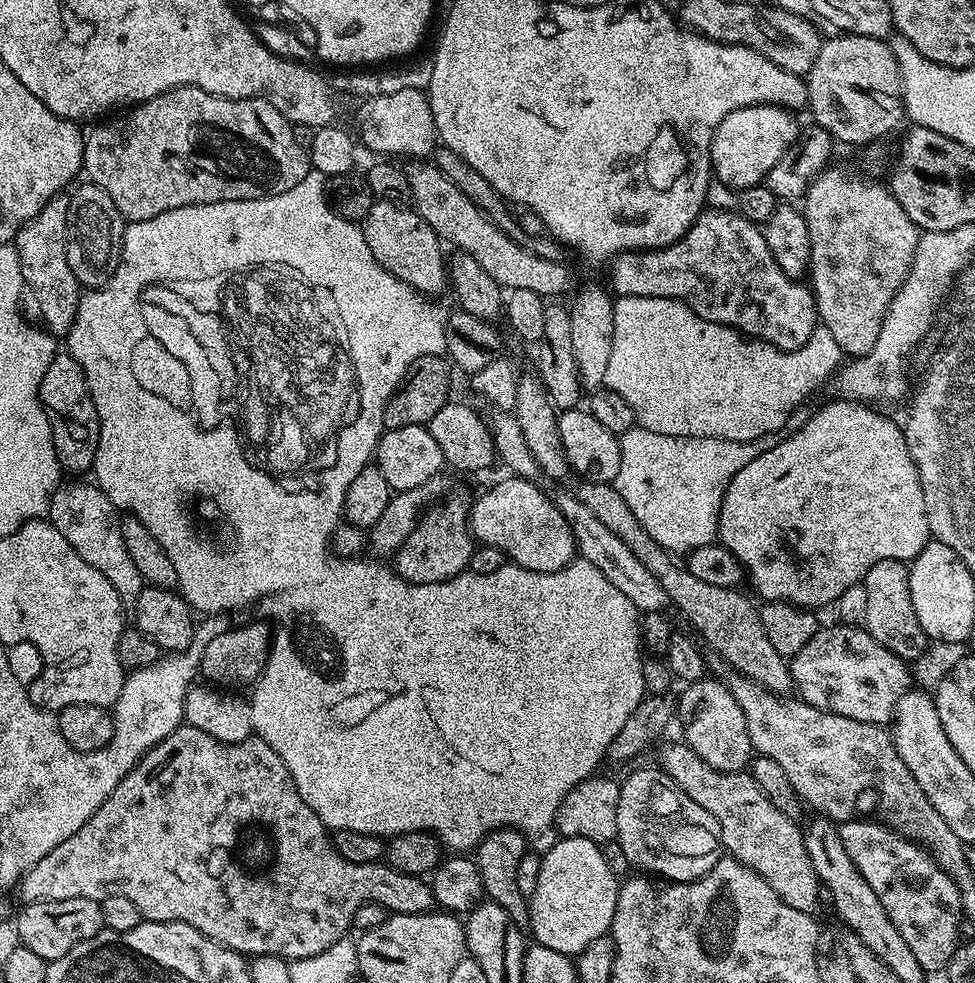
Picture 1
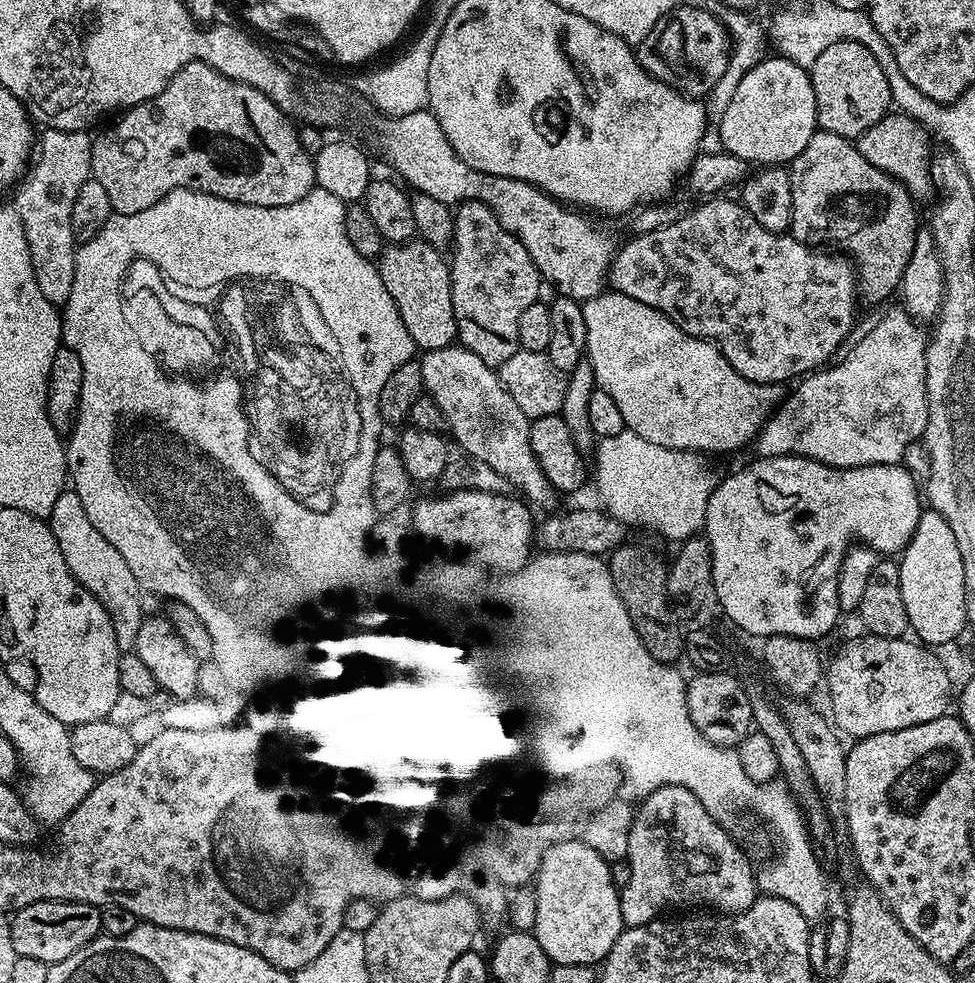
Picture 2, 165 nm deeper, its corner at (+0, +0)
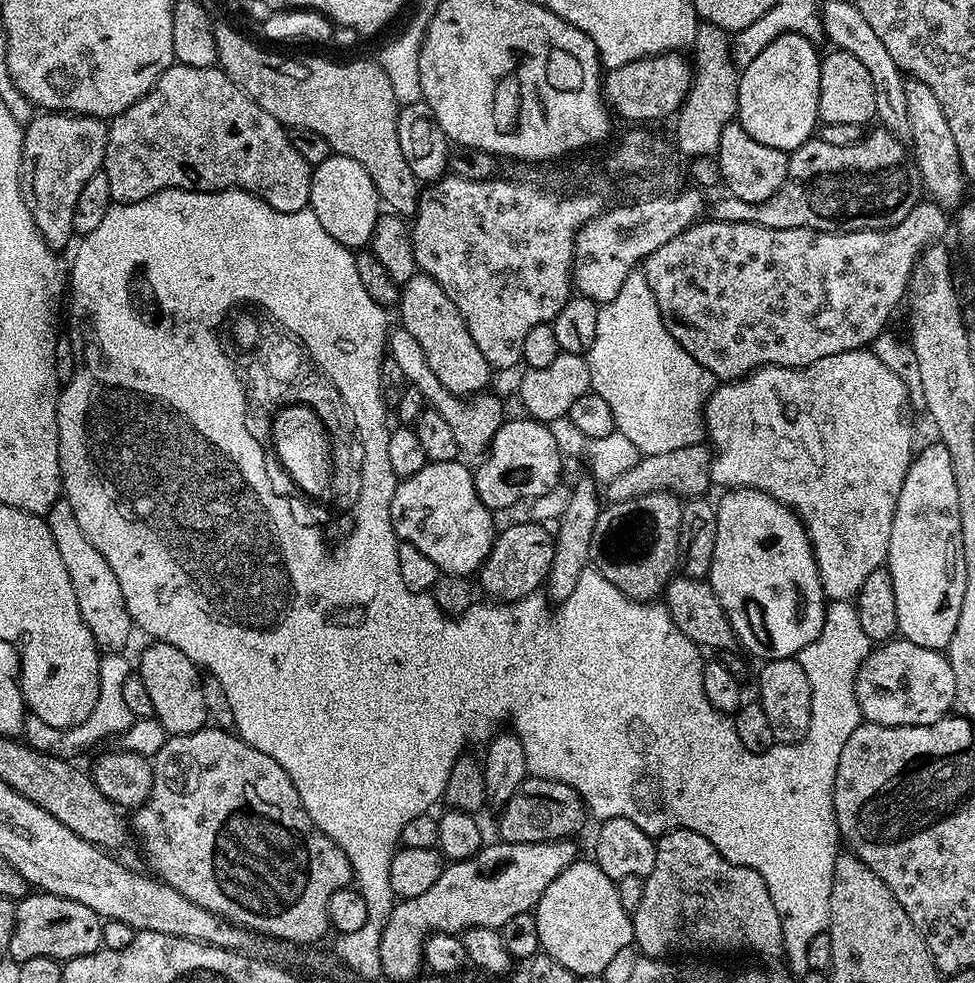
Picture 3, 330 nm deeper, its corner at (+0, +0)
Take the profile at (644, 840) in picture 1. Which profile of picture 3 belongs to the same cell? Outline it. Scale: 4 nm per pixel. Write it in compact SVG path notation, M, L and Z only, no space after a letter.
M675 828L673 832L666 832L656 840L654 870L650 870L650 874L644 877L642 902L638 902L638 910L634 910L630 915L632 918L632 938L635 947L640 947L644 951L641 953L648 958L668 958L673 955L671 952L757 952L760 956L777 955L779 957L784 947L782 922L778 918L778 910L774 910L774 902L770 898L770 890L766 886L762 874L722 858L722 854L718 854L716 847L702 834L698 834L694 830L686 830L685 828Z

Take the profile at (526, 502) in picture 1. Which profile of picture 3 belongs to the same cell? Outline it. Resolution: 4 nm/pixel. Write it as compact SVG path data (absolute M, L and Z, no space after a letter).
M459 459L429 462L425 468L418 470L418 474L403 477L397 483L390 502L390 522L396 531L397 541L418 547L443 575L471 577L490 554L498 535L498 524L492 521L493 509L487 508L482 498L478 498L473 469L460 463Z

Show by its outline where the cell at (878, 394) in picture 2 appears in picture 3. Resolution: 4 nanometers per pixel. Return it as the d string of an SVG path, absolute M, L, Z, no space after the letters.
M703 443L691 444L690 446L686 446L682 450L672 450L671 452L665 453L665 454L656 454L656 455L648 455L648 456L643 455L642 457L639 457L637 459L636 464L634 466L625 468L624 471L622 472L622 474L616 475L615 478L610 481L610 483L608 483L604 486L605 499L609 503L622 502L622 501L631 500L633 498L643 496L644 494L650 494L652 492L660 492L660 491L670 491L680 498L703 497L707 493L705 491L708 488L711 489L711 486L712 486L711 473L710 473L711 457L712 457L711 451L707 447L705 447L705 445Z

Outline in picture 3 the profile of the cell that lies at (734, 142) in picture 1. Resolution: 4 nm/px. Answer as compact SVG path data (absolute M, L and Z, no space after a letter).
M798 33L782 34L739 73L736 115L754 142L791 154L813 139L820 120L818 94L822 59L816 47L813 41Z

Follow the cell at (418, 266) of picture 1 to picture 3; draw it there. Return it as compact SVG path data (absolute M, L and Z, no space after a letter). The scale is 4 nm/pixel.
M417 274L406 281L400 288L399 312L399 323L418 340L418 344L425 352L430 370L438 376L438 381L442 382L446 389L461 398L471 398L483 393L489 387L487 384L490 369L486 358L482 358L482 350L478 350L478 346L474 346L474 338L470 338L470 330L466 330L466 322L462 318L462 314L458 314L458 306L454 306L454 302L450 302L450 298L446 298L446 290L442 290L442 286L438 286L438 282L434 282L434 278Z

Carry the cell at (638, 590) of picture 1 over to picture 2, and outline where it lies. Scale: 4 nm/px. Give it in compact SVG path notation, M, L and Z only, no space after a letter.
M458 344L427 349L421 355L419 366L425 391L442 410L447 429L451 430L462 448L460 450L498 470L498 474L509 480L529 505L537 509L555 509L558 493L546 474L542 474L542 466L538 466L538 458L534 458L534 450L530 446L531 419L519 409L518 402L505 389L499 373L482 362L478 355Z

